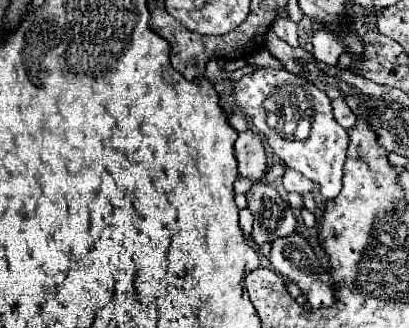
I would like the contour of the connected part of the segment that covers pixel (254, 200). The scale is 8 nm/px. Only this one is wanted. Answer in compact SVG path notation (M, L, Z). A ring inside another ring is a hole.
M257 182L247 192L247 202L249 202L247 208L255 218L251 232L255 244L271 242L275 238L289 236L295 232L297 222L289 204L271 186Z

